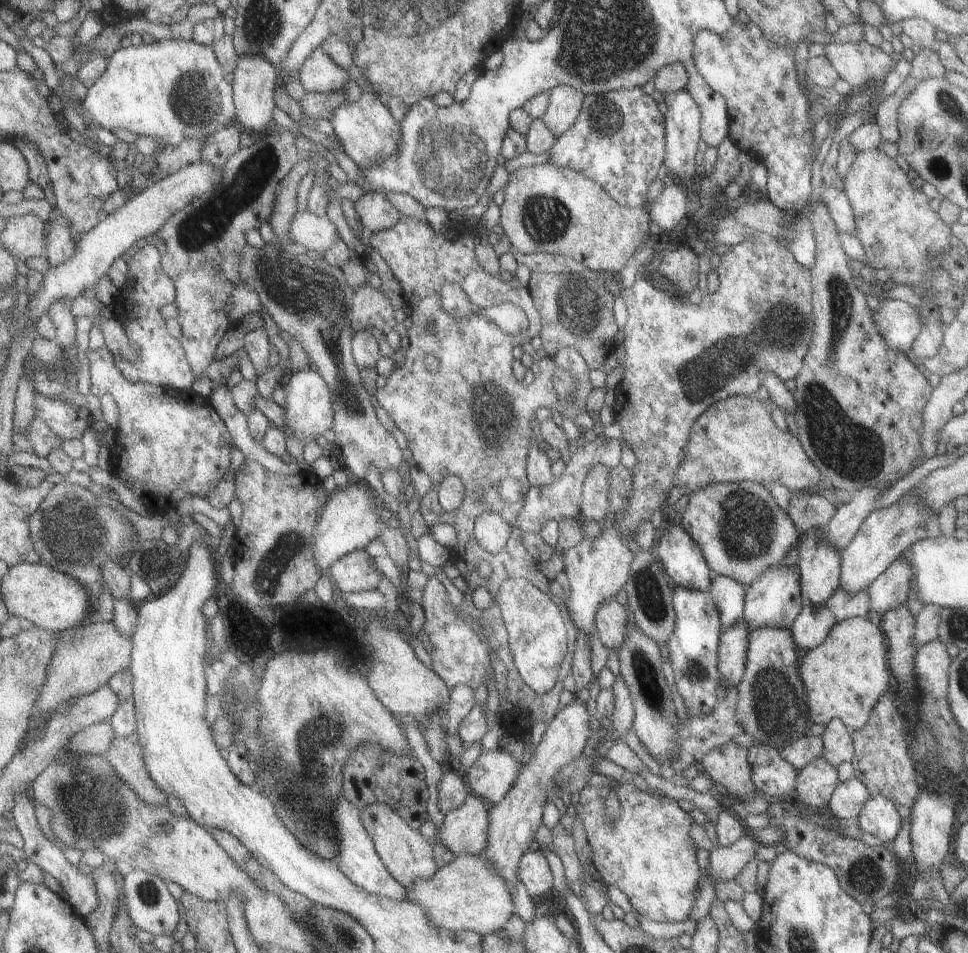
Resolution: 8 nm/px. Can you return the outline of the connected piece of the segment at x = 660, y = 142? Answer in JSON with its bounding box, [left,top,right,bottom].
[547,89,665,208]

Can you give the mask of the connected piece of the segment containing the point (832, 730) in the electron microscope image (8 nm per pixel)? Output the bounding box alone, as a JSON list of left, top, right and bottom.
[821,718,854,767]

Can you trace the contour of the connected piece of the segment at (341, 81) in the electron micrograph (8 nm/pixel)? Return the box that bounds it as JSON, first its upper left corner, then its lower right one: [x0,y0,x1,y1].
[301,47,350,93]

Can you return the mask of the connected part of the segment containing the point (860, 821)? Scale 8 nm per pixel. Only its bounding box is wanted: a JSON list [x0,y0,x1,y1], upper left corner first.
[854,795,902,843]

